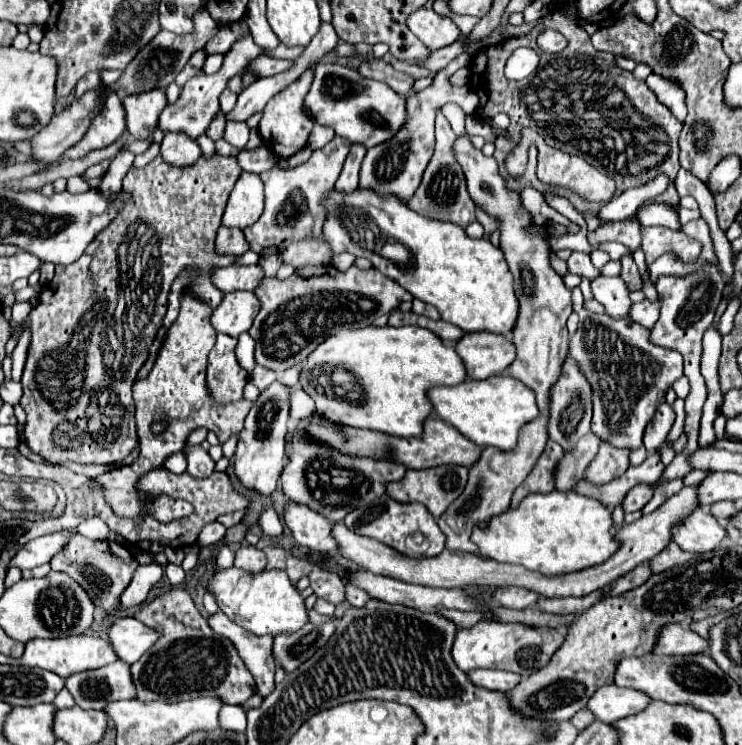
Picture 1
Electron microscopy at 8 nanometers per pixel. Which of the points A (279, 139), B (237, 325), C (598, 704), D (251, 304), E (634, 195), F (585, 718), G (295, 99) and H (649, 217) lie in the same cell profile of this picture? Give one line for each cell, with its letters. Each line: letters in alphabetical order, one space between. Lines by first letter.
A G
B D
C
E
F
H

